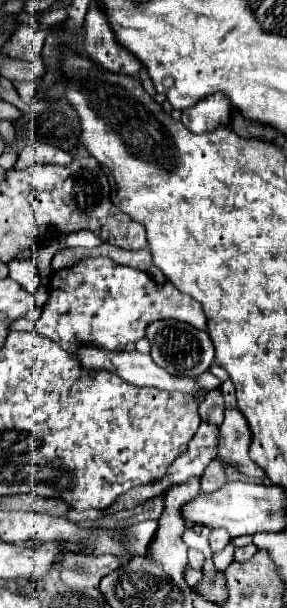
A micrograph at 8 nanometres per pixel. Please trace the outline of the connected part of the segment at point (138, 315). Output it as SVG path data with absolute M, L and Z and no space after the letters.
M88 257L78 261L74 267L56 271L56 277L52 277L50 299L36 327L42 337L52 339L68 353L74 351L78 343L98 343L98 347L114 347L116 351L124 349L128 343L144 339L146 327L158 319L178 319L192 323L198 329L206 329L206 315L202 311L202 305L196 299L190 299L190 295L182 295L182 291L178 291L170 281L156 283L148 273L140 269L120 265L108 257Z

